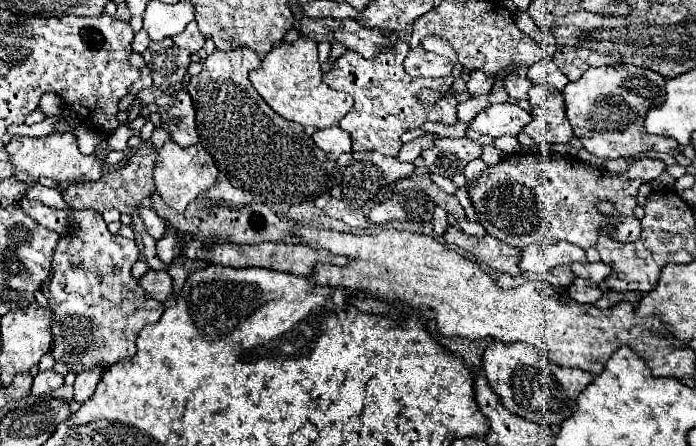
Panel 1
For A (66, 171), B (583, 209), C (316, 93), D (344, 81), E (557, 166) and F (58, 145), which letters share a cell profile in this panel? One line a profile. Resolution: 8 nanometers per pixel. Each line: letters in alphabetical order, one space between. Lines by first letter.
A F
B E
C
D

